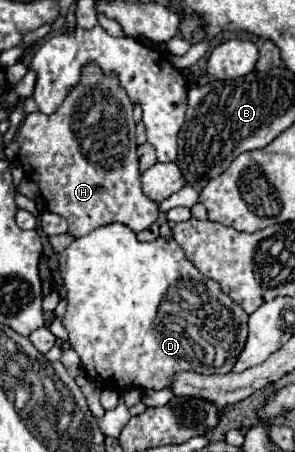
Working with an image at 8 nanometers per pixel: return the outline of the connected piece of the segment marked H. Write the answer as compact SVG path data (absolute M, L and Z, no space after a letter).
M87 65L81 73L79 85L67 95L59 111L53 115L31 113L23 119L17 131L17 143L21 147L19 155L23 159L21 165L25 169L25 177L39 185L47 209L67 219L71 237L83 237L93 229L111 223L123 223L131 231L139 233L157 221L159 205L147 199L141 191L131 101L119 87L115 75L105 75L97 65Z

